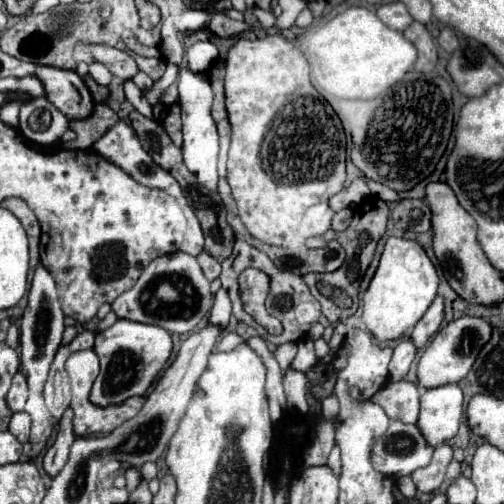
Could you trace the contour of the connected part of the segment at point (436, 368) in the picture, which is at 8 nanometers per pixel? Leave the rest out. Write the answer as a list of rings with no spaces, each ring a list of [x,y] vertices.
[[[464,315],[454,321],[450,321],[446,327],[442,327],[436,337],[430,341],[426,351],[422,353],[418,361],[418,381],[422,387],[440,387],[448,383],[458,383],[466,377],[470,367],[474,365],[480,349],[490,341],[492,337],[492,325],[486,323],[482,317]]]

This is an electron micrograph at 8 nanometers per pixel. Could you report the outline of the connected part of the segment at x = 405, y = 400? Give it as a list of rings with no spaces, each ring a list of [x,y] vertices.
[[[390,381],[378,393],[372,395],[372,403],[380,405],[390,419],[398,419],[402,423],[418,421],[418,399],[420,391],[412,381]]]

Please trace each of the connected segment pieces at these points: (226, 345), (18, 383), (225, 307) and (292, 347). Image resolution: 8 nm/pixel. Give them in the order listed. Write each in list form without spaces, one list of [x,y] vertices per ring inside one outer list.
[[[224,333],[214,351],[232,351],[236,345],[242,345],[242,343],[246,343],[246,339],[240,337],[238,333]]]
[[[18,371],[12,379],[12,387],[6,395],[6,405],[12,413],[16,411],[24,411],[24,405],[26,405],[26,399],[28,399],[28,385],[26,385],[26,377],[22,371]]]
[[[220,289],[214,295],[214,307],[212,307],[212,313],[210,313],[210,323],[220,325],[224,329],[226,323],[230,321],[230,315],[232,315],[232,303],[228,299],[228,293],[224,289]]]
[[[284,343],[284,345],[280,345],[280,347],[274,351],[274,357],[276,357],[276,361],[280,363],[282,371],[286,371],[286,369],[290,367],[292,359],[296,357],[296,351],[298,351],[296,343]]]

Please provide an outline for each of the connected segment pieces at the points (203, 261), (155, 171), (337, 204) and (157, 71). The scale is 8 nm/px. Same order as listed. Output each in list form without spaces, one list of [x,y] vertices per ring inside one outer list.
[[[202,251],[202,253],[198,255],[198,263],[200,263],[202,273],[206,275],[208,281],[214,281],[214,279],[220,275],[220,263],[218,263],[210,253]]]
[[[122,121],[116,123],[100,141],[94,143],[94,149],[96,149],[104,159],[108,159],[108,161],[112,161],[114,165],[118,165],[120,169],[124,169],[124,171],[126,171],[130,177],[134,177],[138,183],[142,183],[142,185],[146,185],[146,187],[152,187],[152,189],[162,189],[162,191],[166,191],[166,193],[172,195],[172,197],[184,197],[178,181],[176,181],[168,171],[160,169],[160,165],[156,165],[156,163],[152,161],[152,157],[142,149],[142,145],[140,145],[140,141],[138,141],[138,137],[136,137],[136,133],[134,133],[134,129],[132,129],[130,125],[126,125],[126,123],[122,123]]]
[[[358,177],[358,179],[352,181],[350,187],[342,189],[342,191],[340,191],[338,195],[334,195],[328,203],[330,203],[330,207],[332,207],[334,211],[340,211],[340,209],[348,207],[350,203],[360,205],[360,203],[362,203],[364,199],[368,199],[368,197],[370,197],[370,189],[368,189],[368,185],[364,183],[364,179]]]
[[[138,59],[138,67],[140,67],[140,71],[150,73],[150,77],[154,81],[160,79],[164,73],[164,61],[160,61],[160,59]]]

